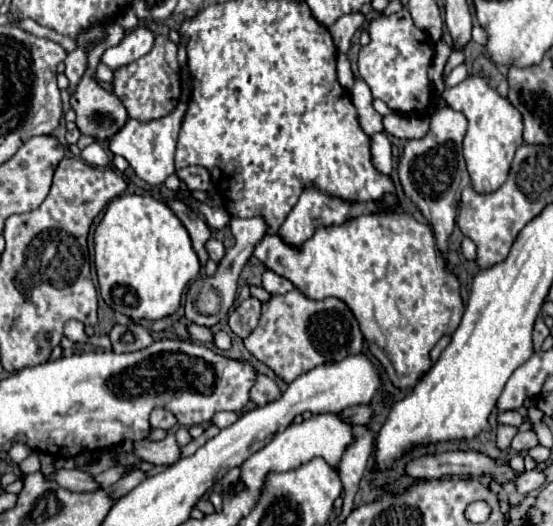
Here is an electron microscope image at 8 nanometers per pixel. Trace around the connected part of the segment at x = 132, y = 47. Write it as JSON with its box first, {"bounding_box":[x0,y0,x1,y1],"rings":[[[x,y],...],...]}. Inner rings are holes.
{"bounding_box":[102,25,156,71],"rings":[[[138,25],[130,35],[126,35],[120,41],[120,45],[106,49],[102,55],[102,61],[114,71],[122,65],[128,65],[128,63],[144,57],[152,49],[154,39],[156,39],[156,35],[150,27]]]}

